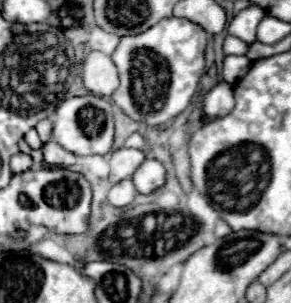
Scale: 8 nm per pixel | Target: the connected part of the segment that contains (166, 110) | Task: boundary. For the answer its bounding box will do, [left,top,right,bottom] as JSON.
[112,17,210,125]

